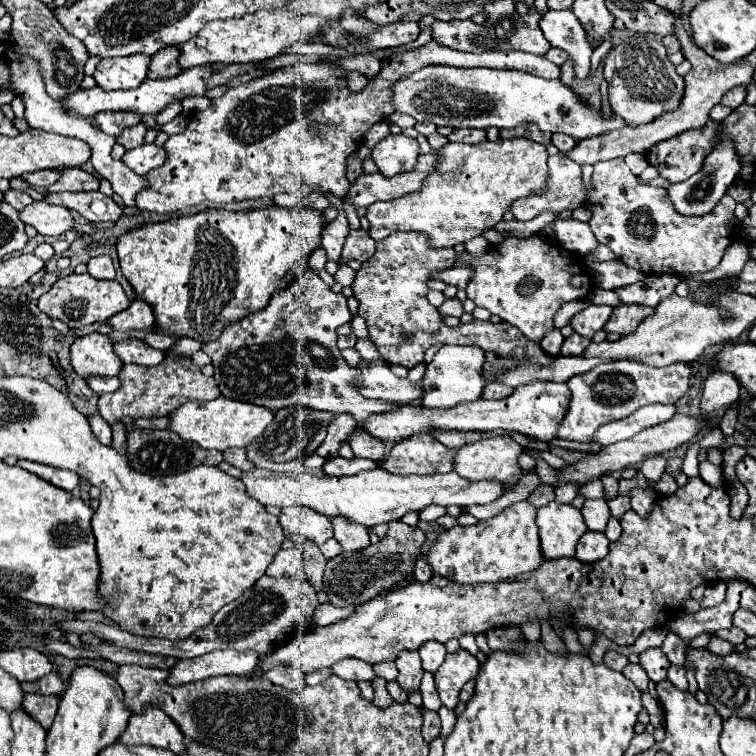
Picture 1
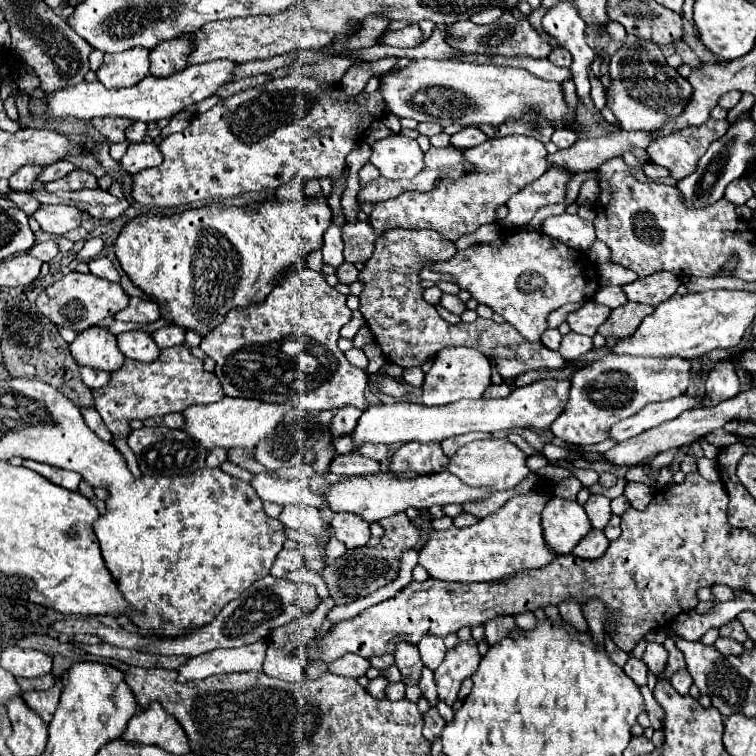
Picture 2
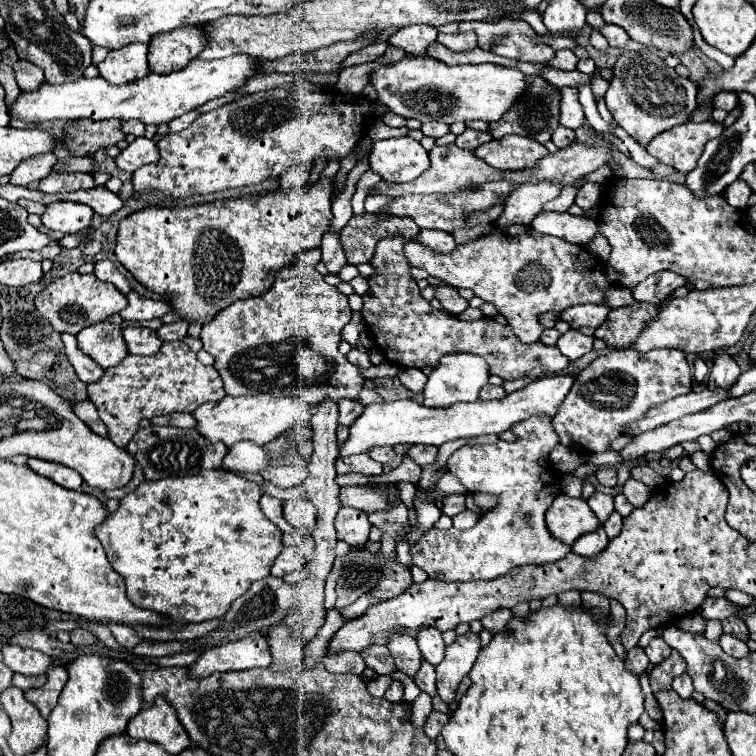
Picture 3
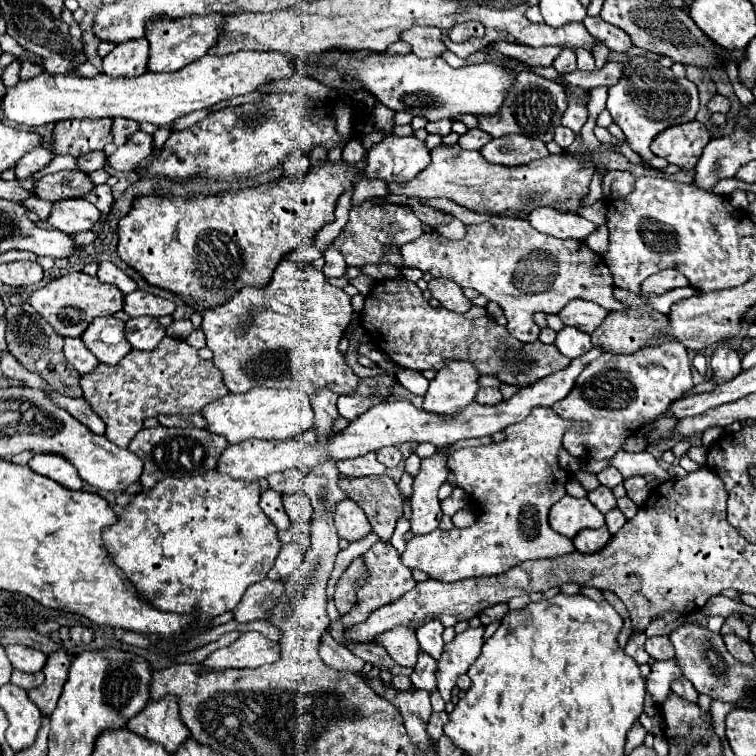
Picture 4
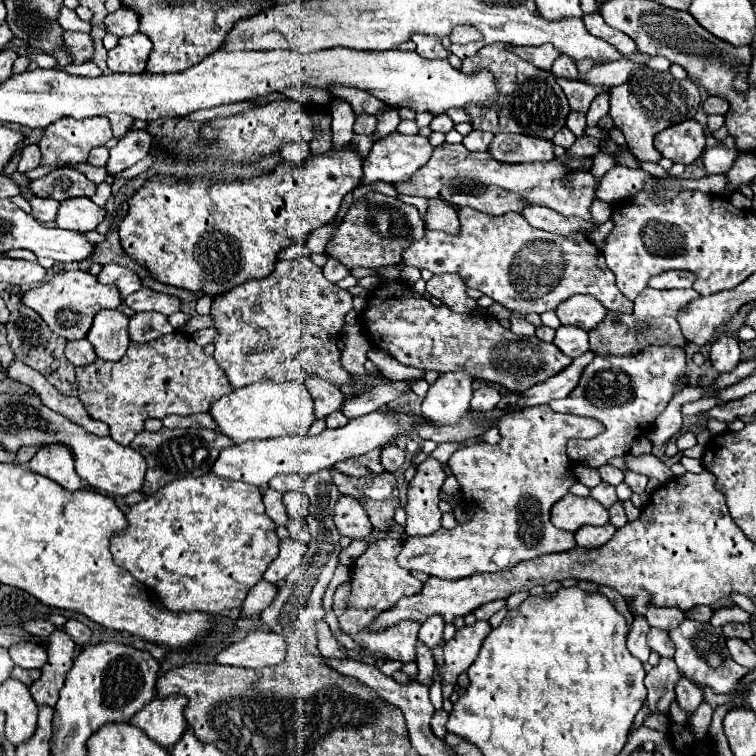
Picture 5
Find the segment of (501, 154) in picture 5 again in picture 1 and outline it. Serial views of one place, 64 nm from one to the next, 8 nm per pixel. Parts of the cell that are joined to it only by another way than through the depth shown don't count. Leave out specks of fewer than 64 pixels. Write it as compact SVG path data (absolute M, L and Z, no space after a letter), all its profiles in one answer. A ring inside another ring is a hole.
M524 138L482 144L454 144L440 148L440 164L426 178L422 190L406 194L396 200L376 202L368 208L370 236L382 240L396 230L416 230L430 236L432 246L456 246L482 234L482 230L496 226L502 214L516 198L538 192L548 176L546 146ZM458 178L462 184L458 184ZM478 194L478 196L476 196Z

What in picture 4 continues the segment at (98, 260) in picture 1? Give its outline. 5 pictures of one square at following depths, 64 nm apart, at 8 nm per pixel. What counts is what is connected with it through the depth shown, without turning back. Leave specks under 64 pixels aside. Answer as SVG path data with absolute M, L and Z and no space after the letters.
M102 262L100 268L98 268L98 274L96 274L96 276L98 276L100 282L118 286L118 288L122 290L122 294L130 294L130 292L138 290L136 282L134 282L124 270L120 270L120 268L118 268L116 264L112 264L112 262Z

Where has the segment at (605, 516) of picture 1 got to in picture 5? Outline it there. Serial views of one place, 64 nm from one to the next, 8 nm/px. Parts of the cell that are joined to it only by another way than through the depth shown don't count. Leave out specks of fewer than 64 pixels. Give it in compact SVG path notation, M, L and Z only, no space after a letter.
M600 482L596 488L592 488L592 490L590 490L590 496L592 496L594 500L598 500L604 508L610 508L610 506L618 500L616 488L614 488L612 484L604 484L604 482Z

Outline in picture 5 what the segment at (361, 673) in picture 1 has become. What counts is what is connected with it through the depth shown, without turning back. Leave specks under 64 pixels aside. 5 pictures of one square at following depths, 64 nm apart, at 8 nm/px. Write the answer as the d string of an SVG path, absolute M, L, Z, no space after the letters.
M324 620L316 622L316 636L318 636L318 650L326 658L344 658L346 654L340 650L340 644L334 640L328 624Z

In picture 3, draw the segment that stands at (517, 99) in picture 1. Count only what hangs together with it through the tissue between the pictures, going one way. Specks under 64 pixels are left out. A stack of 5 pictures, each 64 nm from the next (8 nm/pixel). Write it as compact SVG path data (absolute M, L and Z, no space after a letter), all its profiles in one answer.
M404 56L400 62L378 66L370 74L370 84L378 92L378 100L394 114L418 118L420 122L440 120L446 124L484 120L500 120L512 102L526 90L524 74L516 68L496 64L464 64L448 66L434 58Z

